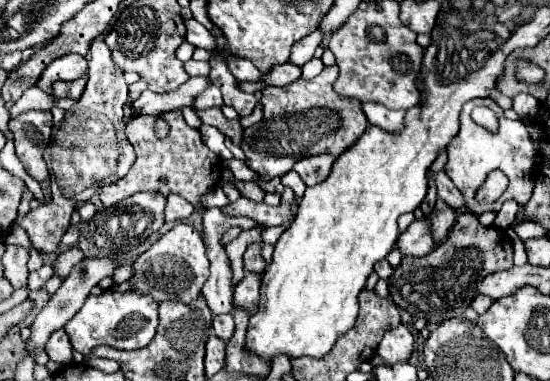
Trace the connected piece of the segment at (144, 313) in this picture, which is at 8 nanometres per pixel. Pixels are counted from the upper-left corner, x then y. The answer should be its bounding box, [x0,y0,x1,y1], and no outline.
[66,291,158,355]

